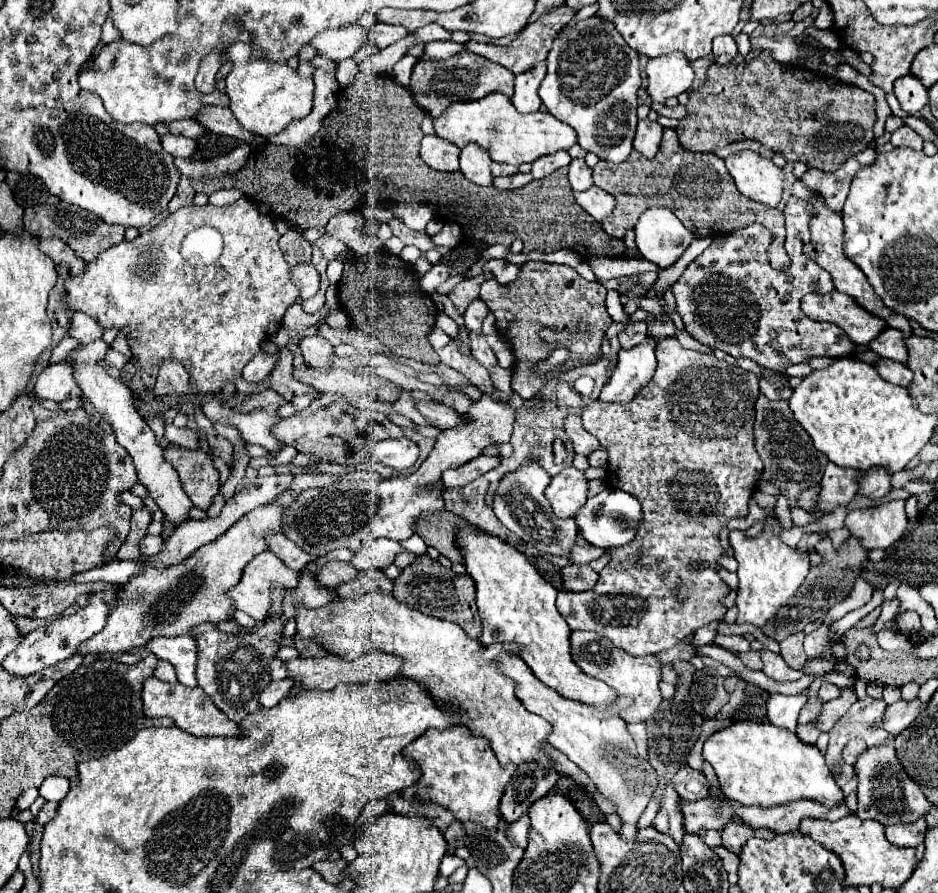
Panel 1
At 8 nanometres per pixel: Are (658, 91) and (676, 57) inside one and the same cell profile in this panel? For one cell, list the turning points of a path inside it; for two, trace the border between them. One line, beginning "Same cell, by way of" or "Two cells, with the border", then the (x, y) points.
Same cell, by way of (670, 74)

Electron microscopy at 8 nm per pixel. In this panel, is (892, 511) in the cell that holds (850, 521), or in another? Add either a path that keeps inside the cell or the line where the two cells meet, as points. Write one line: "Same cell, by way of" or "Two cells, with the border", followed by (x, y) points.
Same cell, by way of (870, 521)

